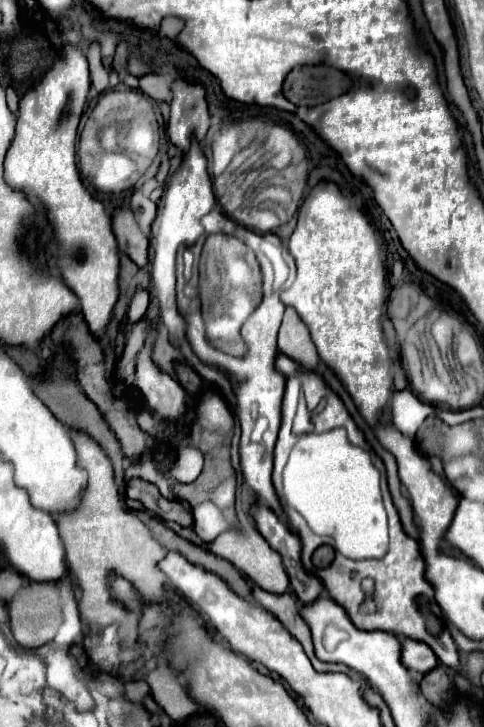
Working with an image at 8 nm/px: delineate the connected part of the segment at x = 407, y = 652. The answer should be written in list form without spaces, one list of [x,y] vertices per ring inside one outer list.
[[[402,638],[400,640],[400,660],[402,664],[418,674],[426,674],[438,664],[438,656],[432,652],[432,648],[420,640]]]

